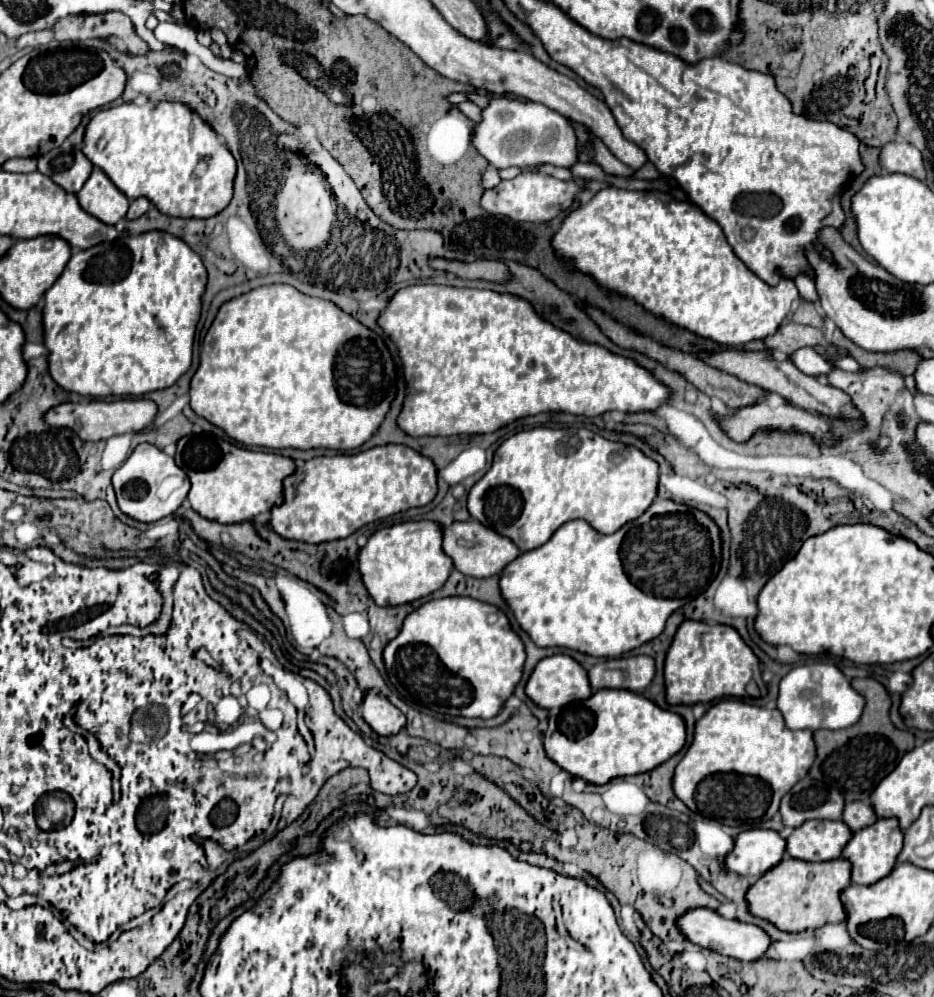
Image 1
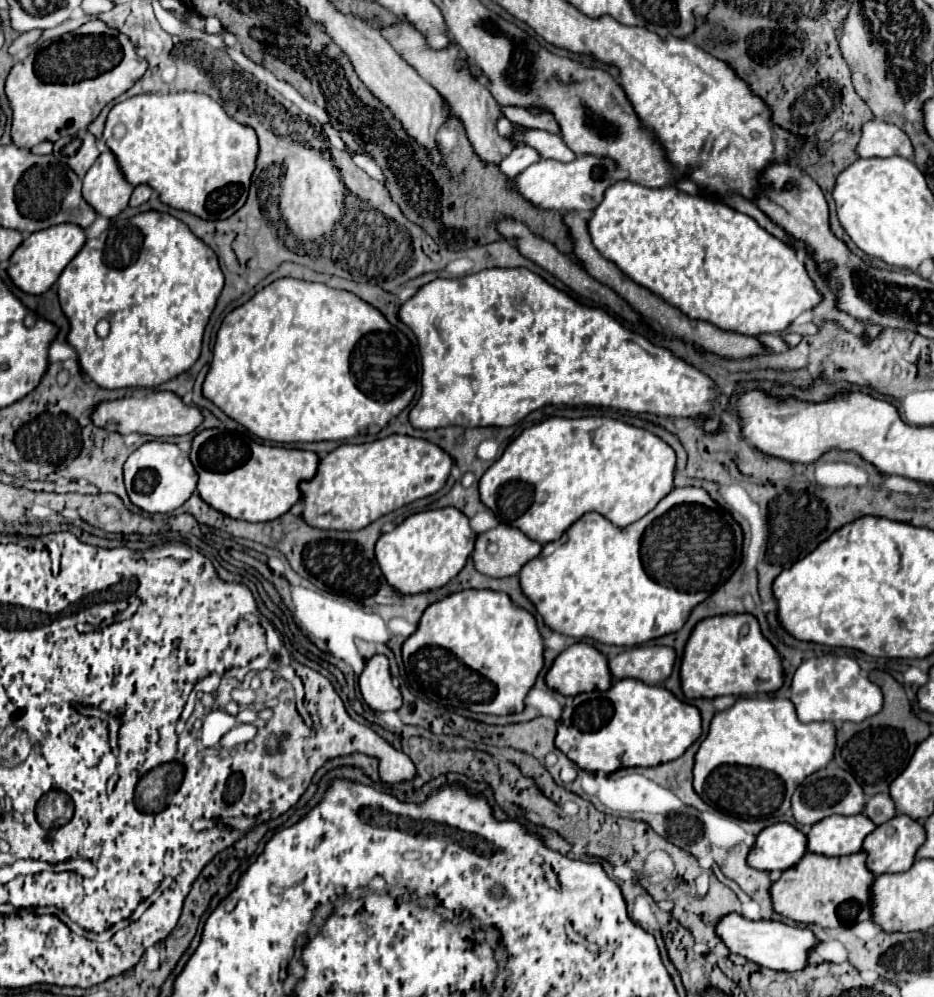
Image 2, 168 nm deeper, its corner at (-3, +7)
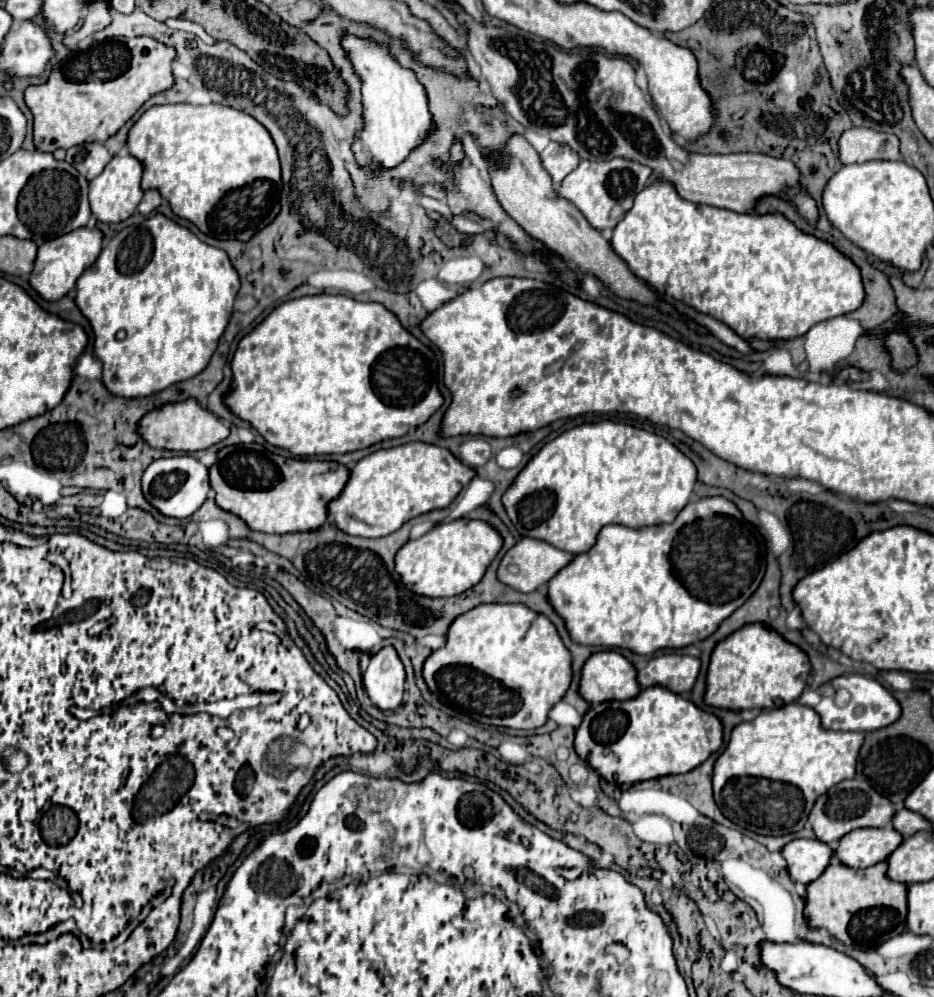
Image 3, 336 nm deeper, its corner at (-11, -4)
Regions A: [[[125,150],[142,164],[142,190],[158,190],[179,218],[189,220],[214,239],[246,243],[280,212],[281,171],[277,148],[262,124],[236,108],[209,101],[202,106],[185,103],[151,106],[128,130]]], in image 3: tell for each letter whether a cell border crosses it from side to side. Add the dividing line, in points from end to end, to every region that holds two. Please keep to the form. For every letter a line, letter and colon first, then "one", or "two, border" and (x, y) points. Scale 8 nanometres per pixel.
A: one

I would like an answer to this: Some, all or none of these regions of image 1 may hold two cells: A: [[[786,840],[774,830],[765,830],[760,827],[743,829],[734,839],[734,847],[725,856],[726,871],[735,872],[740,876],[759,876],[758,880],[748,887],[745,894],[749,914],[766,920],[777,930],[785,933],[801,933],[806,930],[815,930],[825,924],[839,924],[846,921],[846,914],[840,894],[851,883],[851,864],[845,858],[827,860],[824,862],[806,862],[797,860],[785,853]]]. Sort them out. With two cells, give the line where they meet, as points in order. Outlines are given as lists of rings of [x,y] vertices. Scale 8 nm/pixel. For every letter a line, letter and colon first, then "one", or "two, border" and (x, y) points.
A: two, border (785, 853), (780, 861), (759, 876)

